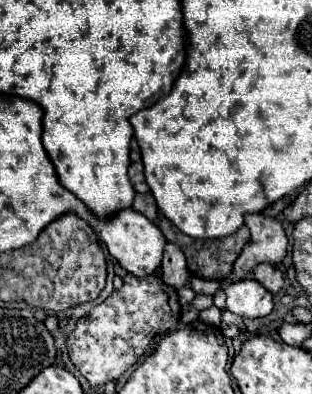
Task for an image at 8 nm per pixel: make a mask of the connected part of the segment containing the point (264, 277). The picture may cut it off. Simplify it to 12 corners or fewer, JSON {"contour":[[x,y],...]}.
{"contour":[[261,263],[253,269],[269,293],[277,295],[283,287],[279,267]]}

